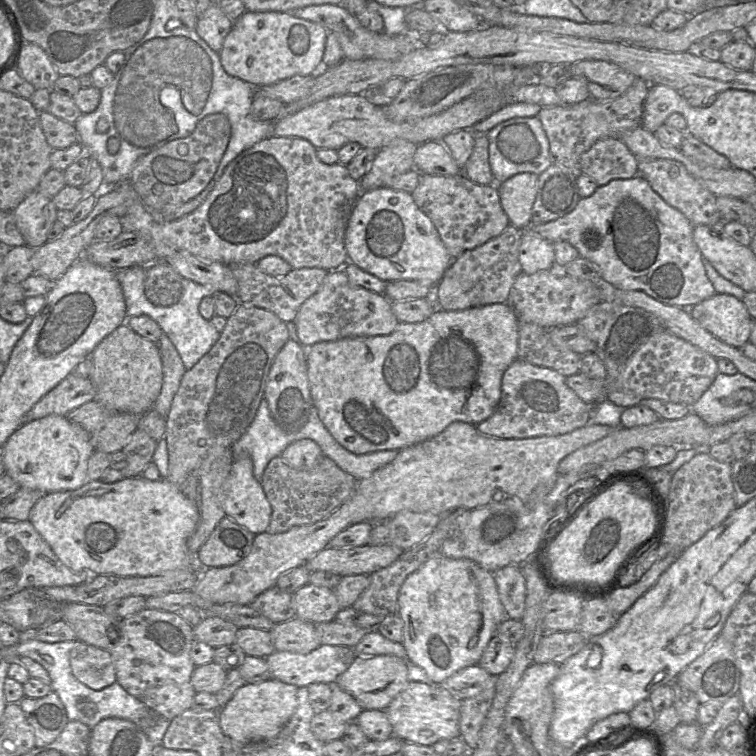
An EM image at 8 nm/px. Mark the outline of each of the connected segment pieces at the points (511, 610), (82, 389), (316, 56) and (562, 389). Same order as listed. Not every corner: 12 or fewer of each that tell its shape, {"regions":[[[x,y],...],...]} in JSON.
{"regions":[[[520,566],[493,574],[507,618],[521,620],[526,583]],[[71,373],[32,407],[25,421],[66,416],[92,401],[90,378]],[[245,11],[219,57],[259,88],[322,67],[327,34],[293,13]],[[516,359],[477,430],[556,436],[592,420],[555,370]]]}

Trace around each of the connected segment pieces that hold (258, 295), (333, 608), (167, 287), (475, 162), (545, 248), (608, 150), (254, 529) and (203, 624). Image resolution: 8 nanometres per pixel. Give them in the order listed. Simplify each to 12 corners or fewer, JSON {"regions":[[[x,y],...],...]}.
{"regions":[[[256,264],[231,266],[239,304],[285,323],[329,272],[293,268],[271,276]],[[307,583],[292,594],[295,617],[314,624],[341,609],[334,589]],[[164,261],[146,266],[145,295],[176,304],[182,276]],[[474,134],[473,152],[463,168],[472,182],[492,185],[489,141]],[[527,229],[519,262],[527,274],[556,266],[553,243]],[[619,138],[596,141],[581,174],[604,186],[639,174],[638,158]],[[250,458],[232,463],[226,516],[255,535],[272,509]],[[204,615],[193,628],[195,641],[213,648],[235,643],[238,627]]]}

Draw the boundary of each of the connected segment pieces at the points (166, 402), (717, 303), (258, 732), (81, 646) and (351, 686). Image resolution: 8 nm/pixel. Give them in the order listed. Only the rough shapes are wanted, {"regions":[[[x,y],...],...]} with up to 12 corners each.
{"regions":[[[166,335],[158,346],[163,381],[152,408],[166,419],[186,369]],[[730,294],[694,305],[692,317],[724,343],[749,341],[752,317]],[[246,683],[218,710],[223,734],[275,738],[297,708],[298,687]],[[75,640],[73,675],[91,689],[116,682],[108,650]],[[356,656],[335,684],[386,710],[411,680],[397,656]]]}

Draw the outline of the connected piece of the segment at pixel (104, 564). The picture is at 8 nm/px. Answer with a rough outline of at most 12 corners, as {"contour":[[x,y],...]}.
{"contour":[[164,478],[44,494],[29,521],[92,575],[199,569]]}

